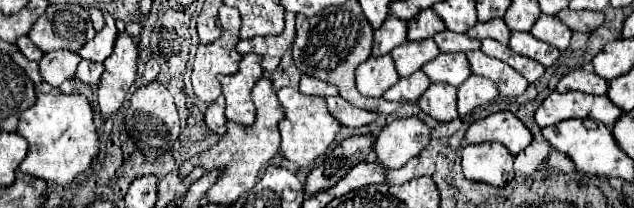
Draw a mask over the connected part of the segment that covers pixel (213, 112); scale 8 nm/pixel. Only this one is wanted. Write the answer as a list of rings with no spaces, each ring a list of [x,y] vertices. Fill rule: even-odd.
[[[220,96],[214,104],[208,106],[206,110],[206,116],[204,116],[204,122],[208,124],[210,130],[214,130],[214,134],[222,136],[226,134],[226,116],[224,116],[224,98]]]

